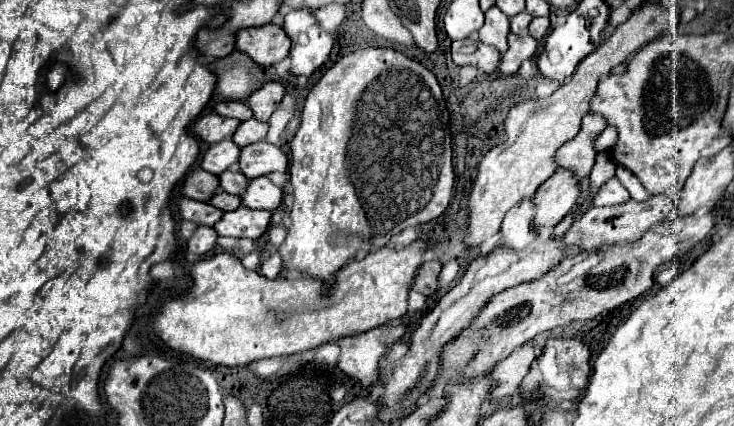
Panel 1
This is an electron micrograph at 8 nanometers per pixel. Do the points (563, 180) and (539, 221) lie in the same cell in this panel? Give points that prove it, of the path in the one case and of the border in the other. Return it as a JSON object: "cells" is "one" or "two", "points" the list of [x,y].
{"cells":"one","points":[[548,199]]}

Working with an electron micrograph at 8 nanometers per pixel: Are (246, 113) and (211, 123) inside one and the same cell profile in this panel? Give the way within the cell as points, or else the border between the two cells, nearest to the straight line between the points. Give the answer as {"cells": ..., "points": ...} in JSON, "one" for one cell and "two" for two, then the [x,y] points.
{"cells":"two","points":[[214,112],[218,113],[219,115],[222,115],[223,117],[235,118],[242,122]]}

